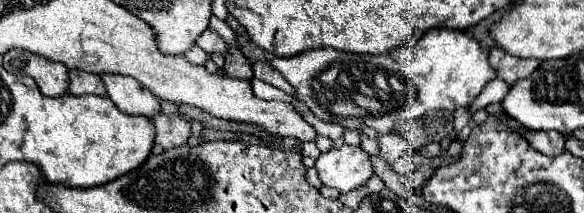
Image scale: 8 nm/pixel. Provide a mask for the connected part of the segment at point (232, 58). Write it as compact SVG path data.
M228 46L228 52L224 56L224 68L226 68L226 74L234 76L234 78L246 78L246 80L250 80L254 76L250 62L234 46Z

